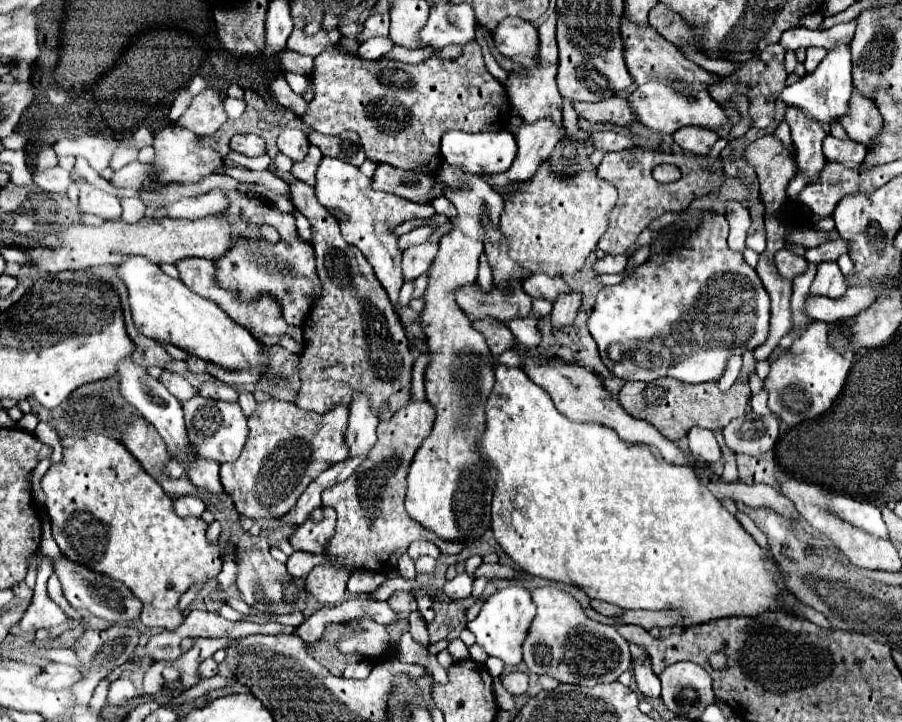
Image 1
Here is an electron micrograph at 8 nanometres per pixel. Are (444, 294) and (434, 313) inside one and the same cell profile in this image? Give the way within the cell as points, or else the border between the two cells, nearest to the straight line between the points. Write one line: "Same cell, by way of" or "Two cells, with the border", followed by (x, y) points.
Same cell, by way of (441, 305)

